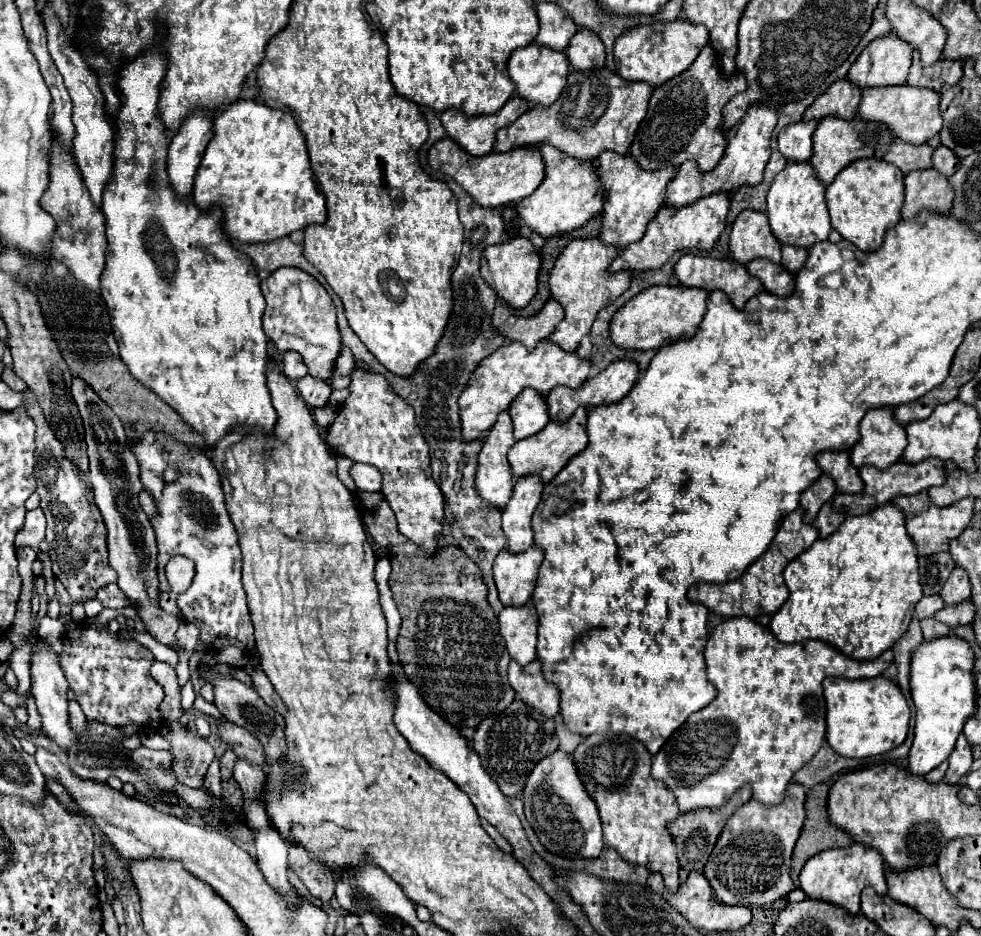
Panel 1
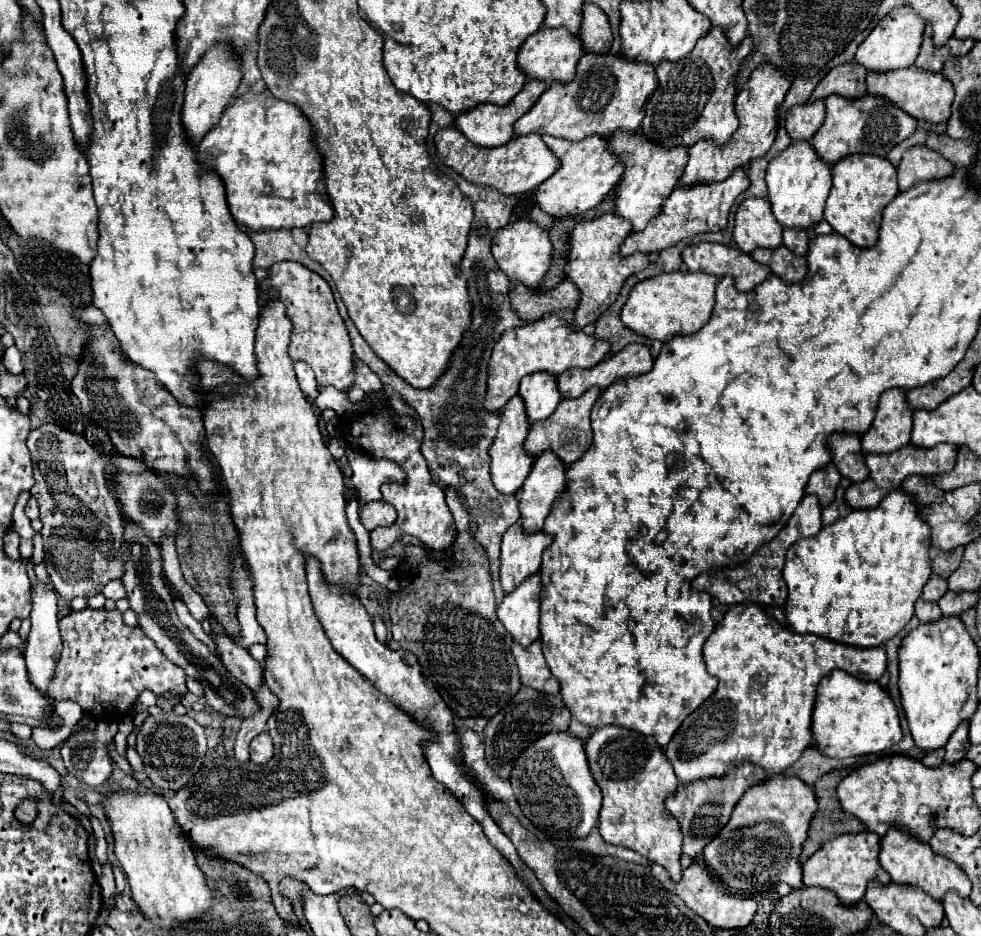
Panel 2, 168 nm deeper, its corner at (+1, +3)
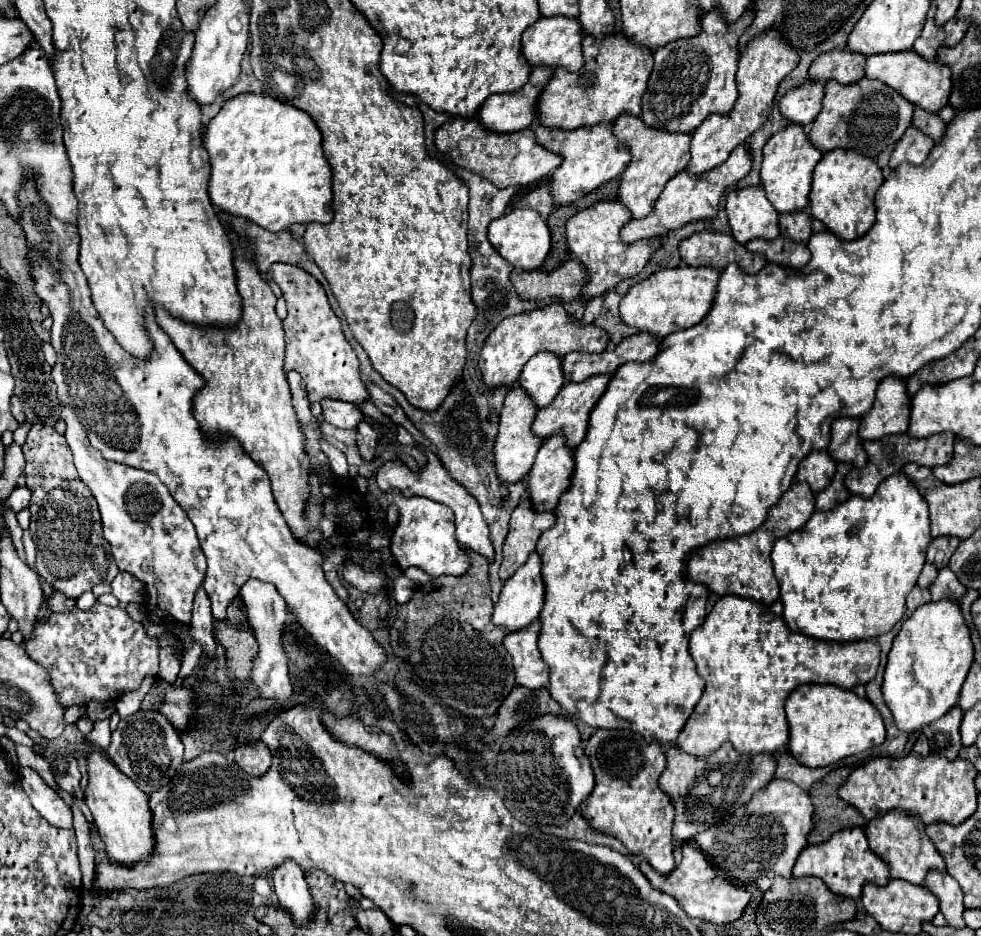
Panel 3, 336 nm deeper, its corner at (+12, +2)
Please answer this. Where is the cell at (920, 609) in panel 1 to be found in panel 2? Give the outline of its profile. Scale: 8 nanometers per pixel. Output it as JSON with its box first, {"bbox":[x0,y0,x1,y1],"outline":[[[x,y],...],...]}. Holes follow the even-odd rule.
{"bbox":[923,578,947,602],"outline":[[[929,578],[929,582],[923,588],[923,600],[927,602],[937,602],[939,598],[943,598],[943,594],[947,592],[947,582],[943,578]]]}

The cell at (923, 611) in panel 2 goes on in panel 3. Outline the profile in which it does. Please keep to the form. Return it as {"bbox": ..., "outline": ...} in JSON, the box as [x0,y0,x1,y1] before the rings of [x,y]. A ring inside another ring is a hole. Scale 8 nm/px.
{"bbox":[906,587,930,611],"outline":[[[914,587],[914,589],[908,593],[908,597],[906,597],[906,607],[908,607],[908,611],[914,611],[914,609],[918,609],[920,605],[924,605],[924,603],[928,603],[928,601],[930,601],[930,591],[928,591],[928,589]]]}

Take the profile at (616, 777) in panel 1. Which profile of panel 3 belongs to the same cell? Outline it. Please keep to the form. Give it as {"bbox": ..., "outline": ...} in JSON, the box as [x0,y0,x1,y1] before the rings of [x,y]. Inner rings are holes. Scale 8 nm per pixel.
{"bbox":[580,729,676,875],"outline":[[[598,729],[588,739],[586,755],[592,759],[596,787],[580,805],[584,819],[594,829],[620,839],[632,855],[644,855],[658,873],[668,875],[674,869],[672,821],[676,811],[668,795],[658,787],[658,777],[666,767],[662,745],[654,739],[646,743],[634,731]]]}

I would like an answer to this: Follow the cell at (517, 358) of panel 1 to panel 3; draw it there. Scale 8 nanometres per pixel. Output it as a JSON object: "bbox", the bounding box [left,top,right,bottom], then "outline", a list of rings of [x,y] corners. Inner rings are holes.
{"bbox":[480,301,608,387],"outline":[[[554,301],[542,309],[534,309],[530,313],[512,315],[502,319],[498,327],[488,335],[482,351],[480,351],[480,371],[484,383],[488,387],[498,385],[514,385],[522,373],[522,367],[540,351],[552,351],[556,355],[566,355],[570,351],[586,351],[586,353],[602,353],[608,345],[608,333],[596,325],[584,325],[582,321],[570,317],[562,303]]]}

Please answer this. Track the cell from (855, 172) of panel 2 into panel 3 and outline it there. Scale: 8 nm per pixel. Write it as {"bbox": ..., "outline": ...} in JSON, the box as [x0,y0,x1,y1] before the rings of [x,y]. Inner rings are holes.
{"bbox":[810,149,884,241],"outline":[[[832,149],[824,153],[814,169],[812,191],[810,191],[810,213],[814,219],[822,221],[832,233],[844,241],[854,241],[862,237],[876,221],[874,195],[882,185],[884,175],[874,159],[860,155],[852,149]]]}

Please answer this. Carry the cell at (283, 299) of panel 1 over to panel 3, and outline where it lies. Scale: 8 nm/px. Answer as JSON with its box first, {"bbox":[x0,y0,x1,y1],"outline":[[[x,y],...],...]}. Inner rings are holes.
{"bbox":[270,263,370,405],"outline":[[[274,263],[270,267],[270,277],[282,289],[282,297],[288,309],[288,317],[284,319],[284,335],[286,335],[284,371],[298,371],[302,375],[310,401],[338,399],[354,405],[368,401],[370,393],[362,381],[358,357],[342,333],[340,319],[332,311],[324,287],[310,273],[288,263]]]}

